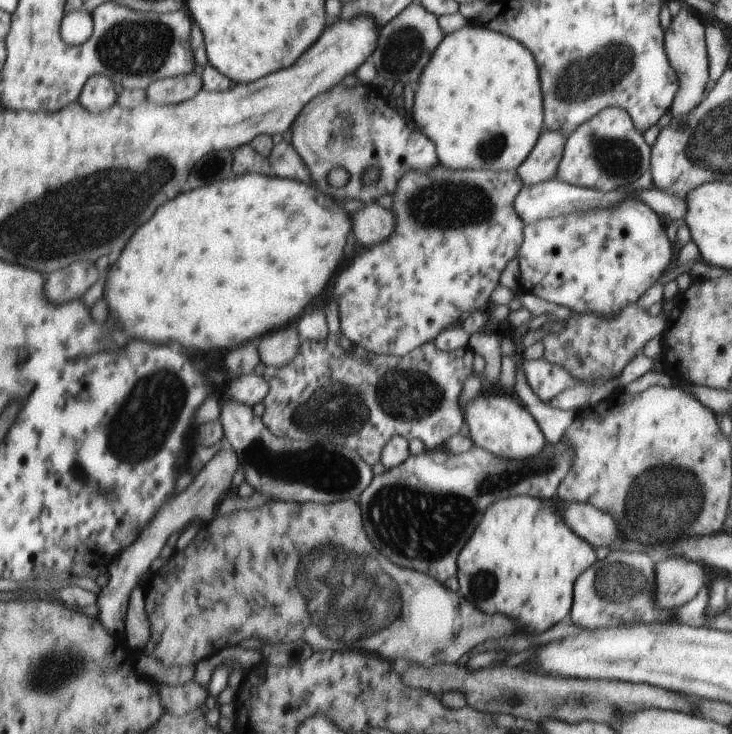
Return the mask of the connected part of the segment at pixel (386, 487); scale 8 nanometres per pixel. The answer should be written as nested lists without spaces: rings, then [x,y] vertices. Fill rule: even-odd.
[[[560,438],[554,446],[546,444],[543,452],[530,460],[506,460],[498,458],[492,452],[478,446],[464,454],[452,454],[446,448],[427,450],[417,455],[410,455],[400,466],[376,475],[376,484],[366,488],[360,496],[359,505],[364,528],[372,540],[376,540],[376,548],[384,550],[382,554],[392,556],[394,564],[410,568],[416,572],[427,574],[444,584],[448,578],[457,576],[457,560],[460,550],[472,536],[472,528],[478,526],[484,512],[499,499],[512,496],[532,496],[532,498],[558,497],[560,483],[572,470],[574,450]]]

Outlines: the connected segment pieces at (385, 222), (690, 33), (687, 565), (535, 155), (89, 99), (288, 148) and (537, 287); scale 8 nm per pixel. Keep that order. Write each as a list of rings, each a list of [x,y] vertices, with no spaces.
[[[376,201],[364,203],[364,206],[352,214],[352,236],[356,246],[374,248],[376,242],[384,244],[394,232],[394,212],[383,208]]]
[[[680,9],[672,18],[666,32],[667,53],[680,82],[680,90],[676,92],[675,102],[672,103],[670,112],[673,118],[678,118],[690,114],[704,100],[704,90],[708,84],[708,56],[704,44],[704,26],[688,10]]]
[[[673,556],[660,564],[660,584],[656,590],[660,590],[660,602],[656,602],[658,608],[672,610],[692,601],[700,592],[700,588],[710,582],[710,574],[705,566],[696,564],[692,560],[686,560],[682,556]]]
[[[544,129],[526,162],[516,170],[523,184],[532,186],[556,178],[566,142],[563,133]]]
[[[106,74],[92,76],[80,96],[80,102],[93,113],[106,112],[116,107],[122,95],[116,90],[115,80]]]
[[[282,142],[276,146],[274,156],[272,156],[272,164],[276,176],[300,180],[306,184],[312,184],[312,180],[314,180],[306,161],[294,148],[294,144],[290,144],[290,142]]]
[[[630,198],[616,208],[596,208],[538,220],[524,228],[523,246],[516,258],[519,262],[520,290],[554,304],[562,304],[573,313],[599,314],[605,317],[634,304],[664,274],[674,250],[662,220],[651,206]]]

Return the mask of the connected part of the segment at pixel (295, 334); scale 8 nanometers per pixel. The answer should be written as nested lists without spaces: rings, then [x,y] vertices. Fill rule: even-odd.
[[[297,326],[273,332],[261,340],[260,352],[267,367],[284,368],[298,356],[303,340]]]

